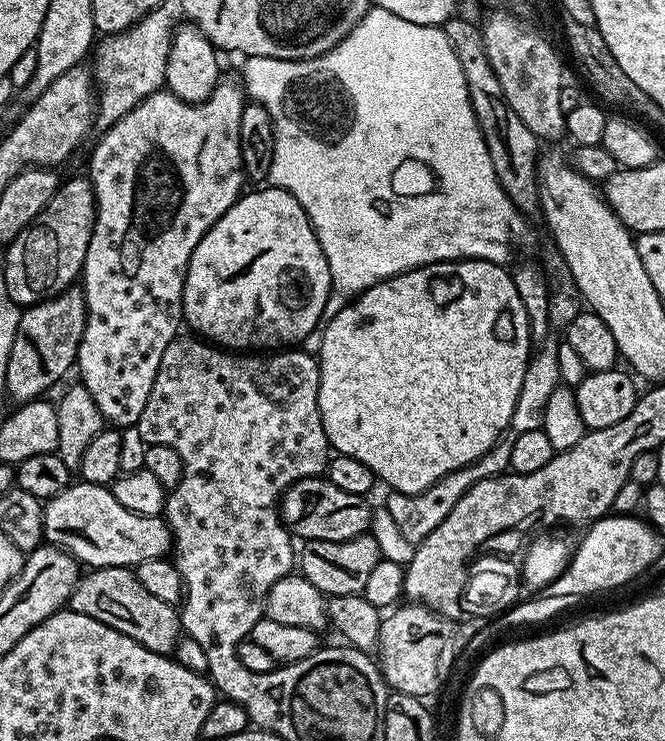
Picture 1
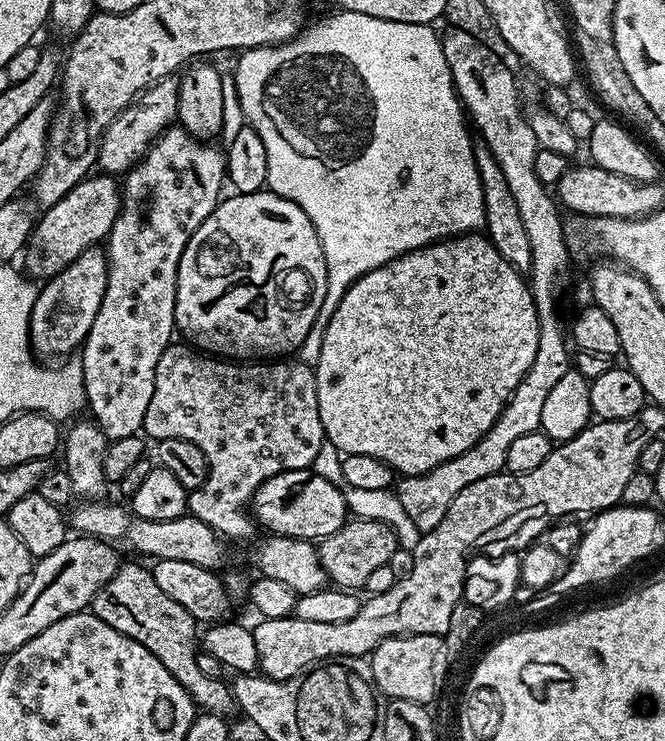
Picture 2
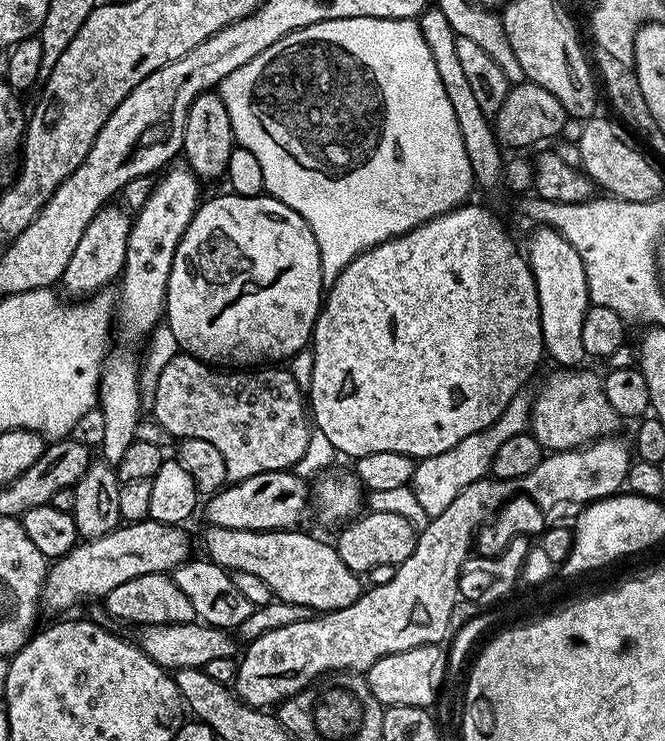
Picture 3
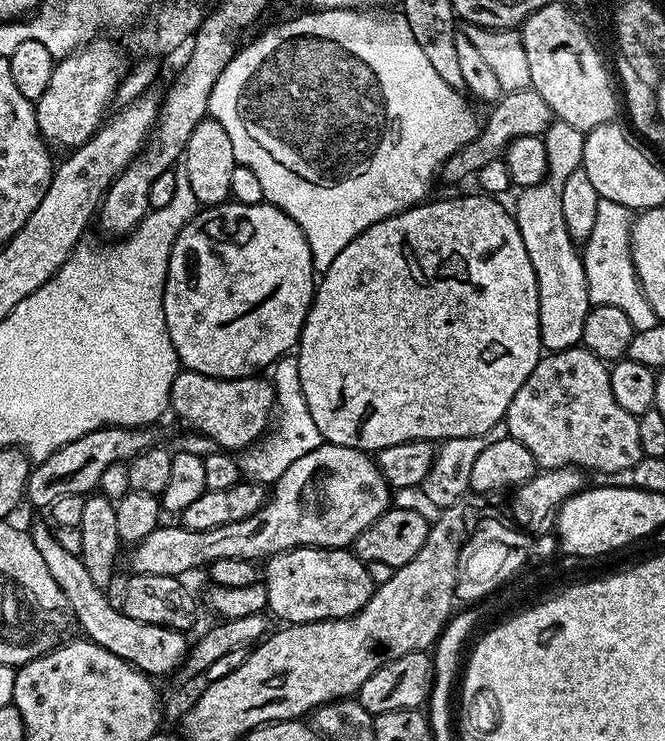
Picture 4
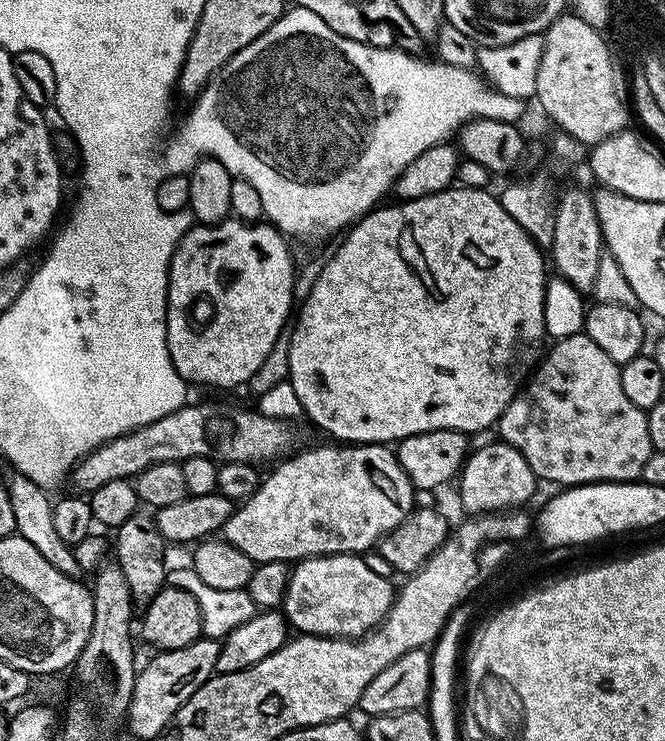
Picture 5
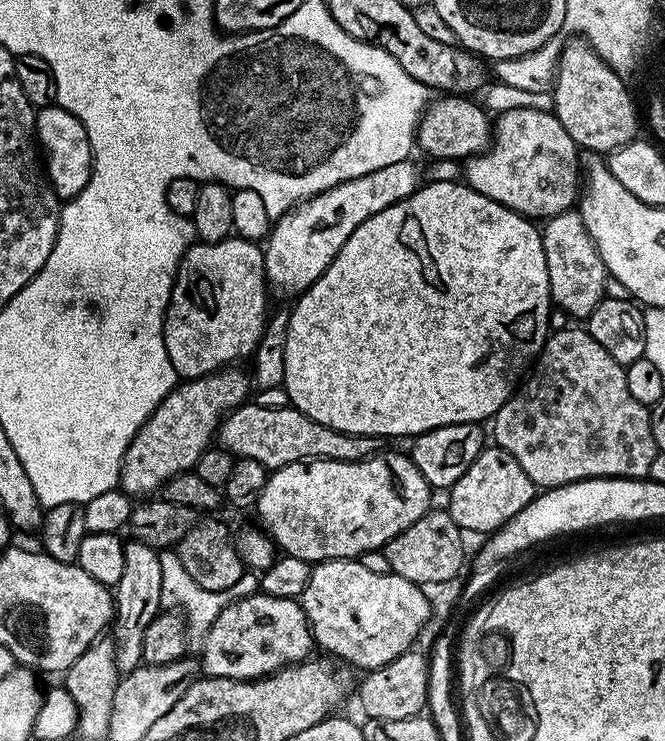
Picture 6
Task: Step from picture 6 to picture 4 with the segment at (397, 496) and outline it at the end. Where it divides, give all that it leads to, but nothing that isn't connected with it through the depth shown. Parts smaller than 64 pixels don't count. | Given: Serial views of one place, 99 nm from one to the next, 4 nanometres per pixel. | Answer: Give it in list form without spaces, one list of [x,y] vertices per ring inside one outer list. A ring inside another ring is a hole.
[[[323,442],[308,454],[302,455],[302,458],[298,458],[275,484],[271,485],[270,495],[257,512],[250,514],[250,518],[242,518],[242,522],[230,522],[214,530],[190,530],[179,526],[155,528],[131,549],[131,571],[137,576],[162,574],[184,578],[187,577],[187,572],[192,572],[195,568],[207,569],[209,564],[222,558],[264,562],[268,557],[277,556],[291,548],[348,548],[352,541],[358,538],[358,534],[362,534],[362,530],[366,530],[366,526],[374,523],[389,507],[388,483],[369,453],[361,452],[359,448]]]

